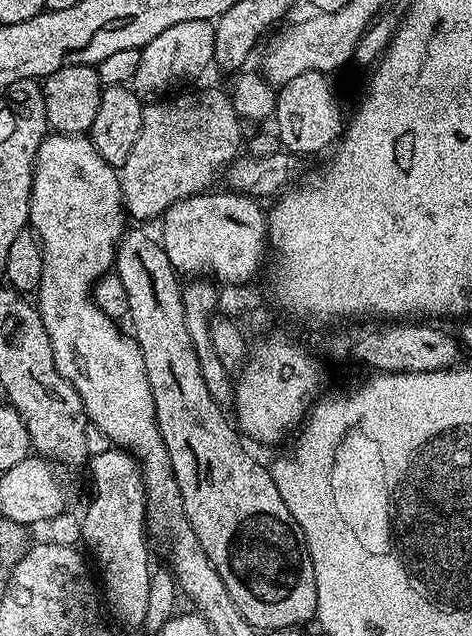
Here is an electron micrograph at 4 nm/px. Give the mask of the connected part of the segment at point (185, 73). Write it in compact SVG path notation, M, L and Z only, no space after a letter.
M180 21L180 25L168 25L164 33L152 37L146 47L140 50L140 69L136 69L136 77L132 89L136 97L143 104L157 103L158 100L167 98L185 79L194 79L207 66L214 62L214 23L211 21Z

